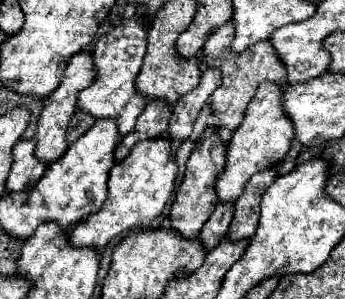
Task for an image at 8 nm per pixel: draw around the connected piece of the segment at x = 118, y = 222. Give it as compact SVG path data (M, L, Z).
M165 135L157 139L139 141L131 153L117 161L109 175L109 195L101 211L93 213L91 217L83 219L69 231L69 239L75 247L95 247L103 249L115 235L125 231L137 231L151 225L151 221L161 215L165 203L173 195L177 177L177 159L171 141Z

